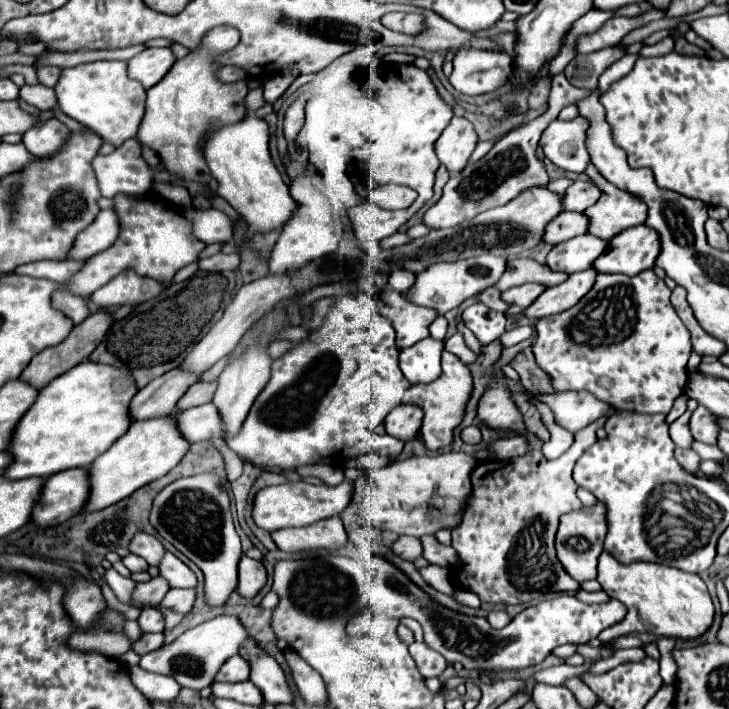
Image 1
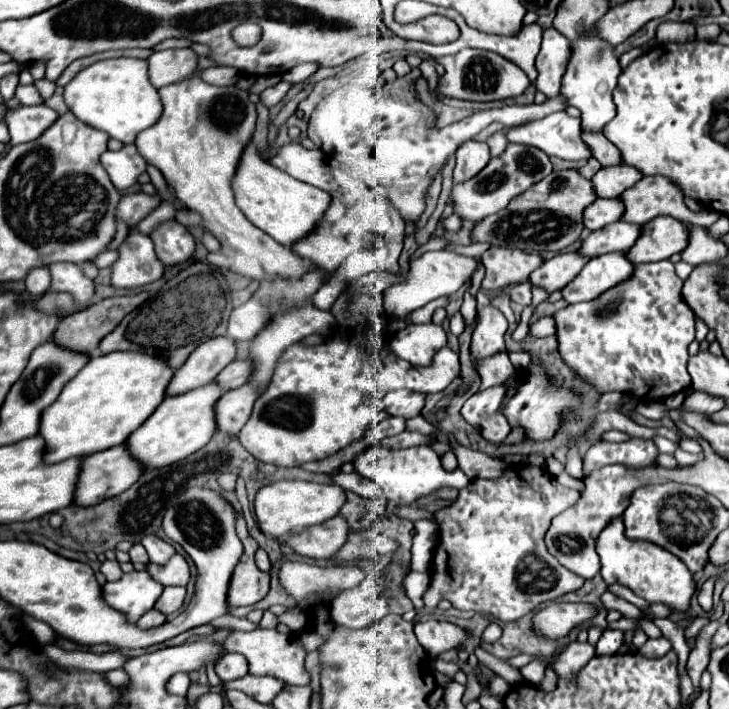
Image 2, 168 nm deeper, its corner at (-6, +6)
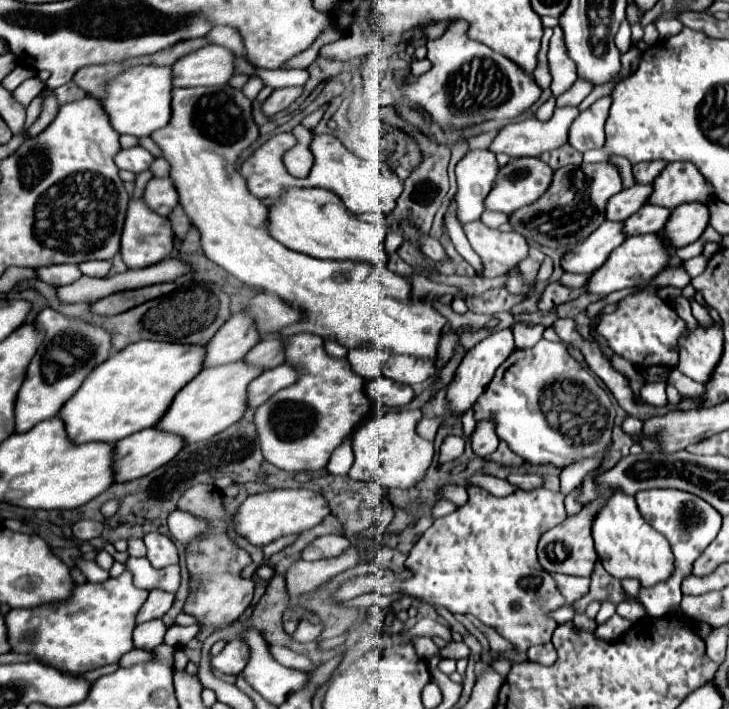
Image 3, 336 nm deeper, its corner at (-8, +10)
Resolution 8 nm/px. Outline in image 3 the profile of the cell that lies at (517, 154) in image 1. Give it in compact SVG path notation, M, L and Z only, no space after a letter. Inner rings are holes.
M522 157L522 159L508 163L506 167L502 167L498 171L496 187L486 197L486 209L512 213L524 205L532 205L532 201L536 201L536 197L542 197L542 193L548 191L548 185L552 183L552 173L554 171L546 163L542 163L538 157Z

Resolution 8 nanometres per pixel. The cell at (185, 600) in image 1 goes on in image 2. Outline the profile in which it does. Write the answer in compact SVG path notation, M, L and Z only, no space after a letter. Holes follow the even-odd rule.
M166 587L156 603L156 609L170 615L182 607L184 599L186 599L186 587Z

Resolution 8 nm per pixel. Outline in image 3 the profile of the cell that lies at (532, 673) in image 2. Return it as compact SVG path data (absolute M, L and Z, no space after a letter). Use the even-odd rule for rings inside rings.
M546 643L546 645L538 645L538 647L530 647L528 649L528 659L532 661L538 661L542 665L552 665L554 663L554 657L556 655L556 649L552 643Z

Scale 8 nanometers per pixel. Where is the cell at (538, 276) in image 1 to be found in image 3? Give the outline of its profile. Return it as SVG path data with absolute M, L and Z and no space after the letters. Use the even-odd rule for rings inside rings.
M472 221L464 225L464 233L472 249L482 259L482 277L500 277L508 269L514 269L520 259L528 255L526 239L520 233L502 233L498 229L486 227L482 221Z

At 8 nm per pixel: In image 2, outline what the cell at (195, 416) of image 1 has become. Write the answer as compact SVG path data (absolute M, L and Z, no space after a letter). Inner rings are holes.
M242 385L234 391L224 393L214 407L214 419L218 425L218 431L224 431L232 437L238 437L242 425L248 421L252 413L252 405L256 401L258 393L250 389L250 385Z

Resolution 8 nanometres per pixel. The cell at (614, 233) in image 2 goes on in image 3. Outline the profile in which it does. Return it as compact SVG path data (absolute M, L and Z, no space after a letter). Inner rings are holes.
M644 205L638 213L628 217L624 221L624 233L628 235L642 235L642 233L658 233L664 229L672 209L656 207L656 205Z

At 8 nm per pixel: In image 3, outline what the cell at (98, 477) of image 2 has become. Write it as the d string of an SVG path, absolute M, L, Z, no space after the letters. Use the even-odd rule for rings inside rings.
M156 427L138 431L114 445L116 481L144 477L166 465L186 445L180 435L160 431Z

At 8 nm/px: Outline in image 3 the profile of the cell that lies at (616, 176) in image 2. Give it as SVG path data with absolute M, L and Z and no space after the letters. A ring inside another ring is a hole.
M648 161L648 163L638 163L632 167L636 183L652 183L658 175L660 169L664 169L666 161Z

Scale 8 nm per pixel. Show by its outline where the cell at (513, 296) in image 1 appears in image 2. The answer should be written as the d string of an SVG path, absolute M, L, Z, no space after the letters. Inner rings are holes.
M574 251L560 253L556 257L552 257L550 261L546 261L542 267L538 267L530 275L530 285L540 287L548 293L554 293L554 291L562 289L564 285L568 285L580 273L580 269L586 265L586 261L588 261L588 257L582 257Z

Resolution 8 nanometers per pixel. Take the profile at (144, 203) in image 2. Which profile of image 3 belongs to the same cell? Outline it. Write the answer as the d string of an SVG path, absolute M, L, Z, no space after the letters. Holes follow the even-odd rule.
M170 177L152 179L146 185L144 199L160 215L170 215L172 209L178 205L178 193L176 193L176 187L172 185Z

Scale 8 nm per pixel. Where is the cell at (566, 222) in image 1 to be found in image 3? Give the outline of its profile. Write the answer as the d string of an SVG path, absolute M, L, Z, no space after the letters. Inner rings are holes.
M634 185L630 189L622 189L616 193L606 207L606 219L610 221L626 221L632 213L636 213L648 197L652 195L652 185Z

